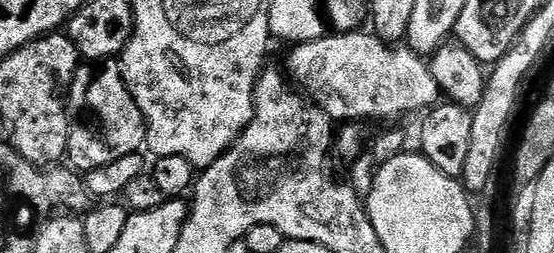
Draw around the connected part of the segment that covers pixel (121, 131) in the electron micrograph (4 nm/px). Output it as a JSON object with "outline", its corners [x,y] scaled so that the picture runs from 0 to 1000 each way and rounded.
{"outline":[[[209,229],[141,261],[121,348],[121,435],[125,538],[117,609],[123,656],[141,684],[200,652],[213,621],[245,613],[256,593],[253,581],[264,577],[262,466],[222,320]]]}

